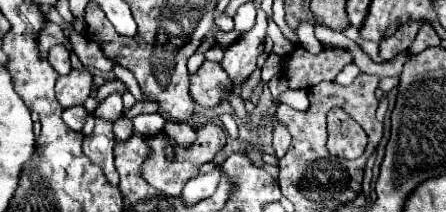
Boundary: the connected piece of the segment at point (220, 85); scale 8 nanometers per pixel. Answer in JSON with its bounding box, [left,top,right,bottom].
[190,60,232,108]

